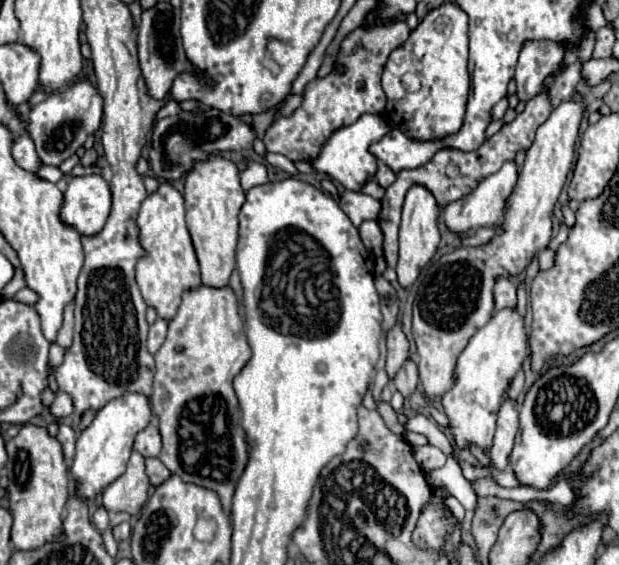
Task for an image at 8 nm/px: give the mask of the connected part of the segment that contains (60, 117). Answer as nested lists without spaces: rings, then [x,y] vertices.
[[[76,82],[62,94],[48,96],[32,108],[28,118],[28,134],[36,146],[42,164],[60,166],[86,142],[88,134],[94,134],[102,124],[102,98],[90,82]]]

